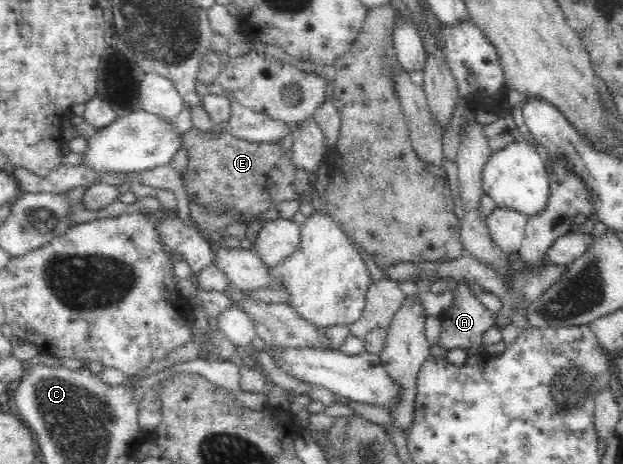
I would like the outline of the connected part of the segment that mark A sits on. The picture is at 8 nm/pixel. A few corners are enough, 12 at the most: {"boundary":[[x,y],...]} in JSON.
{"boundary":[[460,281],[439,315],[445,350],[481,346],[494,314]]}

